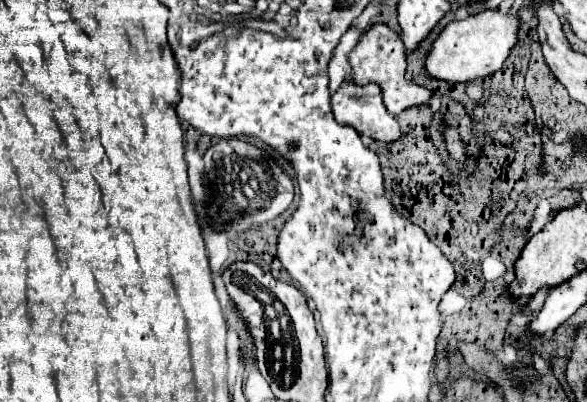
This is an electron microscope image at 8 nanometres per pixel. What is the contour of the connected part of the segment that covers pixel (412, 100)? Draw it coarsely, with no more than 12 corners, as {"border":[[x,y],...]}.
{"border":[[372,24],[350,50],[358,84],[382,88],[392,116],[428,106],[430,92],[404,78],[406,48]]}

